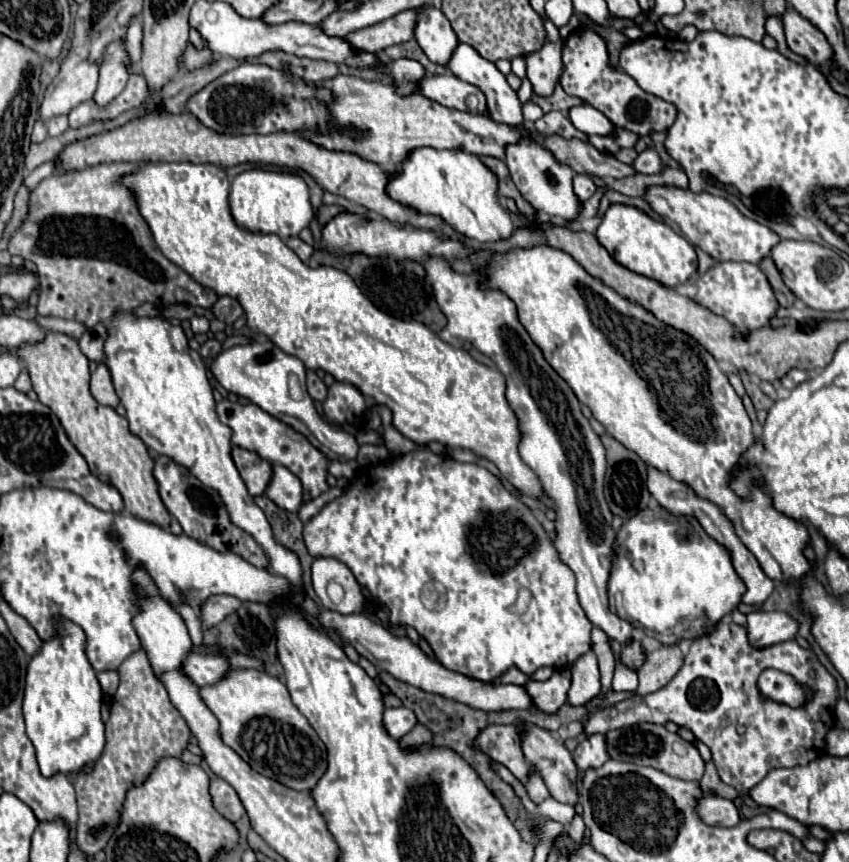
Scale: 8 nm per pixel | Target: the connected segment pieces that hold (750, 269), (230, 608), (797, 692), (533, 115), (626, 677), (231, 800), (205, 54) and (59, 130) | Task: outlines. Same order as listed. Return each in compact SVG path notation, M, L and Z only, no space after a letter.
M719 261L711 267L705 275L697 277L697 295L695 301L713 313L729 319L735 329L743 335L751 329L759 329L769 325L769 319L777 311L777 301L771 291L771 285L759 265L755 263L733 263L733 261Z
M229 595L209 597L209 601L205 601L205 605L201 607L203 629L217 625L217 623L223 621L227 615L235 613L239 607L241 607L241 601L239 601L237 597L229 597Z
M765 669L759 677L759 689L763 697L771 697L775 701L787 703L791 707L799 707L807 701L807 691L793 681L793 677L775 671L775 669Z
M527 101L523 105L523 117L525 117L525 121L537 121L541 115L543 115L543 111L541 111L541 107L537 103Z
M623 665L615 667L613 691L637 691L637 685L637 675L631 669L625 669Z
M225 779L211 781L211 797L213 797L213 805L217 807L217 811L225 815L227 819L231 819L233 823L245 815L245 807L237 791Z
M189 43L189 49L187 49L187 53L185 53L183 61L181 61L181 67L183 67L183 69L203 67L205 63L209 63L209 59L211 59L211 53L209 53L207 47L203 47L203 51L195 51L193 45Z
M57 115L57 117L49 119L45 125L47 125L47 129L49 129L49 137L59 137L59 135L63 135L63 133L69 129L67 115Z

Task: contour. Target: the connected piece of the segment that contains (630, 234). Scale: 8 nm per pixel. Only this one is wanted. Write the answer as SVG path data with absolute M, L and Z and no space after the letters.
M611 205L603 215L595 237L619 265L627 267L633 273L655 279L665 287L681 285L697 271L697 255L693 245L675 233L667 223L651 219L635 207Z

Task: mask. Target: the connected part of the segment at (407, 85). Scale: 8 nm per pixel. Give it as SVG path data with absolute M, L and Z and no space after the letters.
M399 59L393 61L393 69L387 71L391 79L395 79L395 89L401 95L409 95L417 91L417 83L421 77L425 77L425 69L411 59Z

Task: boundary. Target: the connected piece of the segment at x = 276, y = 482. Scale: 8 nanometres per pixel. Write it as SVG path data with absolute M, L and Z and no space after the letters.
M273 465L273 479L265 495L281 509L297 513L303 505L303 485L301 481L283 465Z

